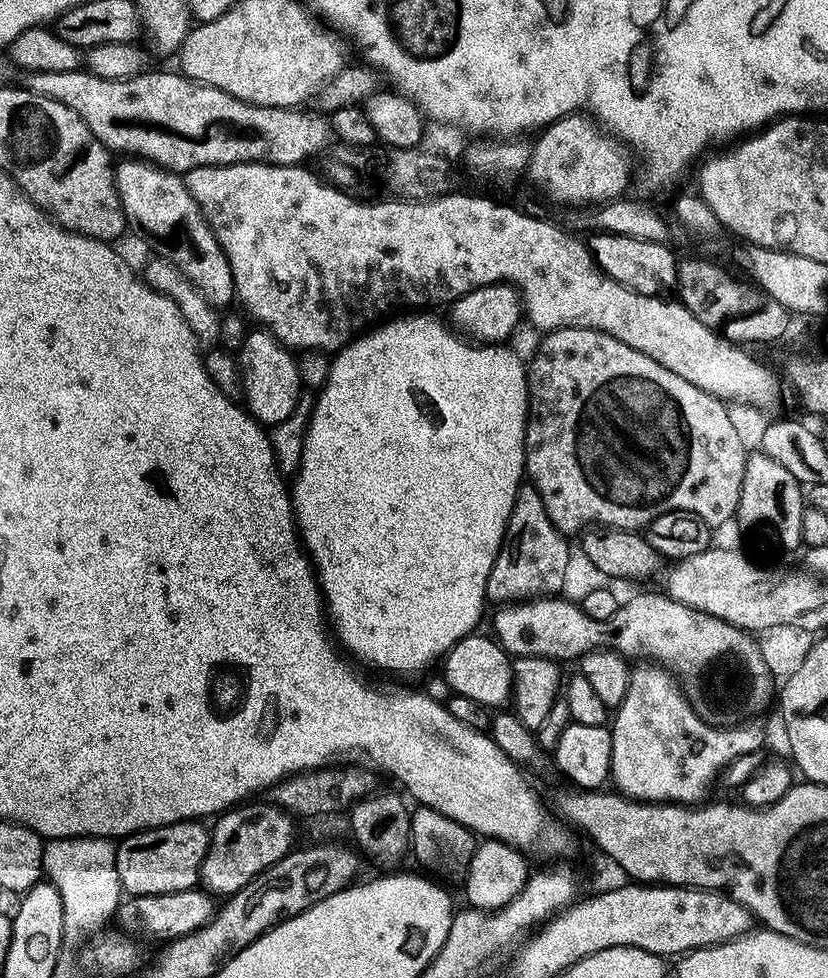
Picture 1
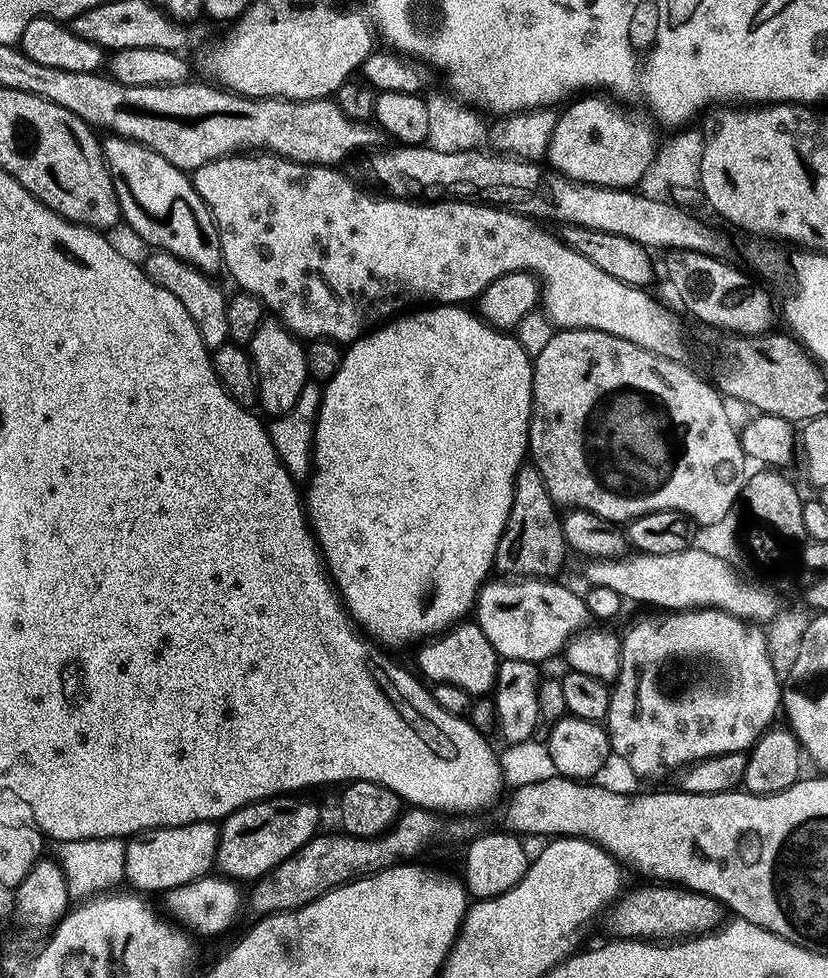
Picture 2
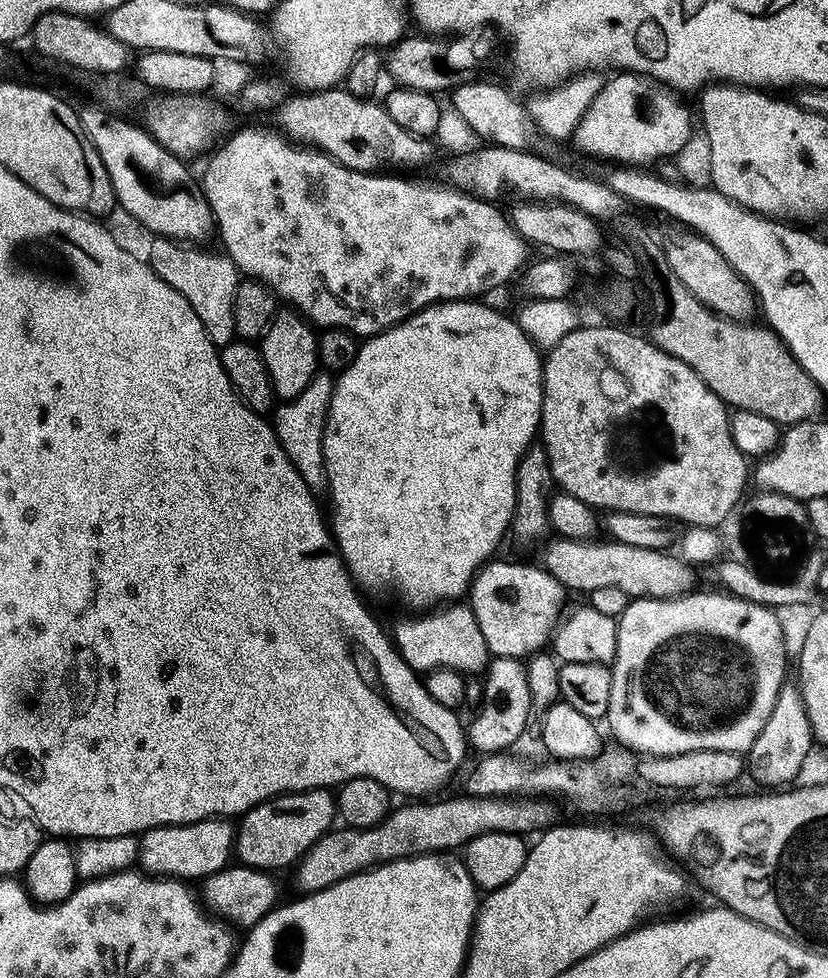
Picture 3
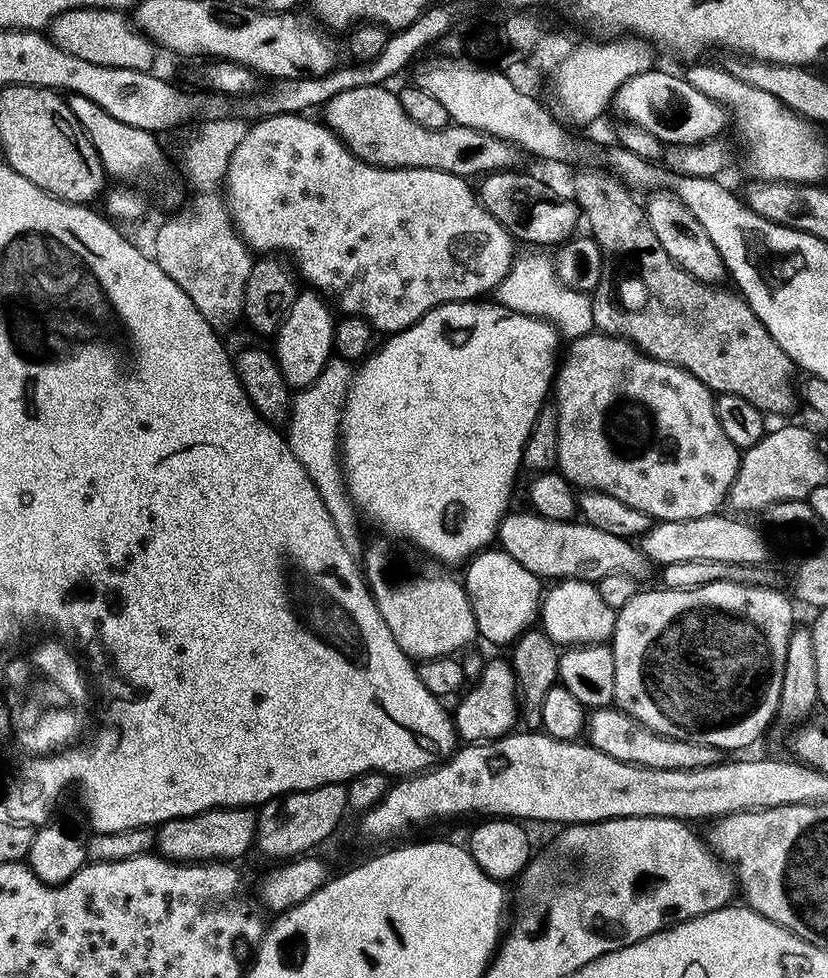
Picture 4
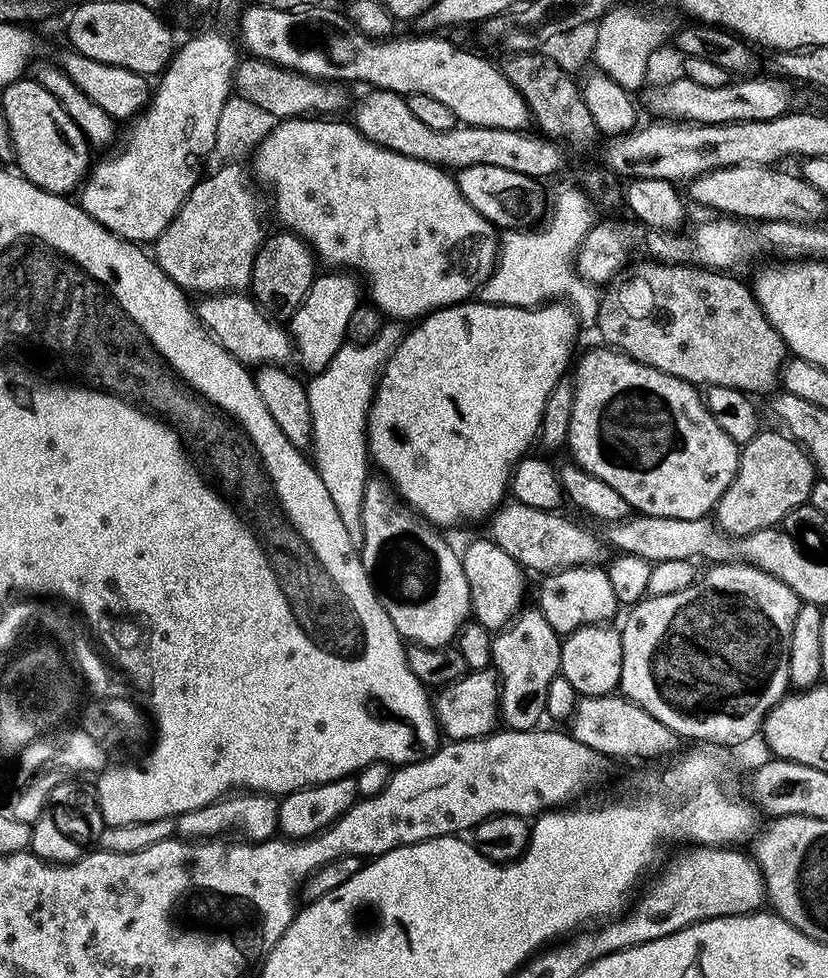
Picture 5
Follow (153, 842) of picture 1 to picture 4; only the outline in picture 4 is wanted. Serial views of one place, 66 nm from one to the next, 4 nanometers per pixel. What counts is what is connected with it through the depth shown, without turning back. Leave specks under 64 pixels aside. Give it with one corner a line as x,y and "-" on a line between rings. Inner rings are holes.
211,808
197,816
159,825
154,844
165,860
177,862
236,862
257,843
257,813
246,808

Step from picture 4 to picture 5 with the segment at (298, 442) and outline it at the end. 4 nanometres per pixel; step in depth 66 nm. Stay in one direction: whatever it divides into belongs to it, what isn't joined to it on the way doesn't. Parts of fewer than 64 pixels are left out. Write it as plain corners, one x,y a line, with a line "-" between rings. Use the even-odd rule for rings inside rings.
345,342
338,354
330,358
330,362
320,372
315,373
307,381
308,397
310,398
310,416
312,418
312,447
310,456
316,466
316,472
322,482
326,484
326,490
334,506
338,509
339,518
350,536
351,545
357,550
363,549
365,542
365,530
362,526
362,494
370,479
370,457
368,454
368,410
372,406
372,397
376,395
376,385
381,371
386,363
385,357
376,353
375,343
356,344

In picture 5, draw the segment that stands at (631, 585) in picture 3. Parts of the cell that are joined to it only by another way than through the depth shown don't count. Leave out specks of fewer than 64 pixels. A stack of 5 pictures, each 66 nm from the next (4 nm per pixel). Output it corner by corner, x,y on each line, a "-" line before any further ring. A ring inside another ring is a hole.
515,502
505,503
496,509
491,517
492,543
498,545
510,558
520,563
521,568
551,574
564,568
582,568
596,566
600,561
600,540
588,528
575,524
572,520
560,516
559,511
547,512
534,510
534,506
526,506

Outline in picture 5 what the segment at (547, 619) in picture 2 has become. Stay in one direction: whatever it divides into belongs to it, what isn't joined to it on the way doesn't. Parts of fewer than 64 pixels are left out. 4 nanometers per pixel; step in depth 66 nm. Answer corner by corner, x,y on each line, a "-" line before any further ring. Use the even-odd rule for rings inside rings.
491,539
476,540
465,552
462,552
466,582
470,586
472,616
474,620
489,630
499,630
511,624
524,604
525,569
506,550
492,543

